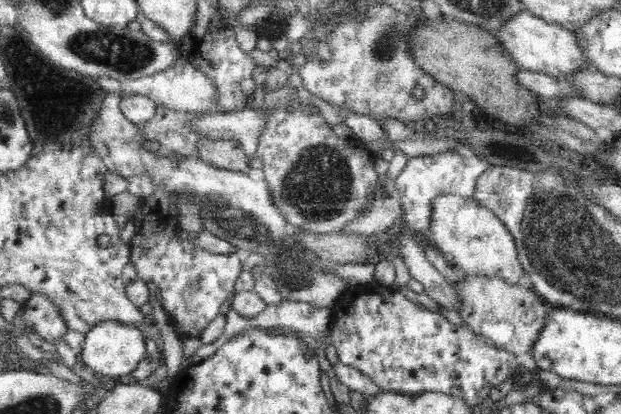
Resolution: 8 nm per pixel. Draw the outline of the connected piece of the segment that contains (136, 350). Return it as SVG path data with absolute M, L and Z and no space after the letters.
M113 320L97 323L88 333L81 345L81 357L86 368L98 376L118 378L121 375L130 375L136 370L146 353L146 343L140 330L128 327Z

